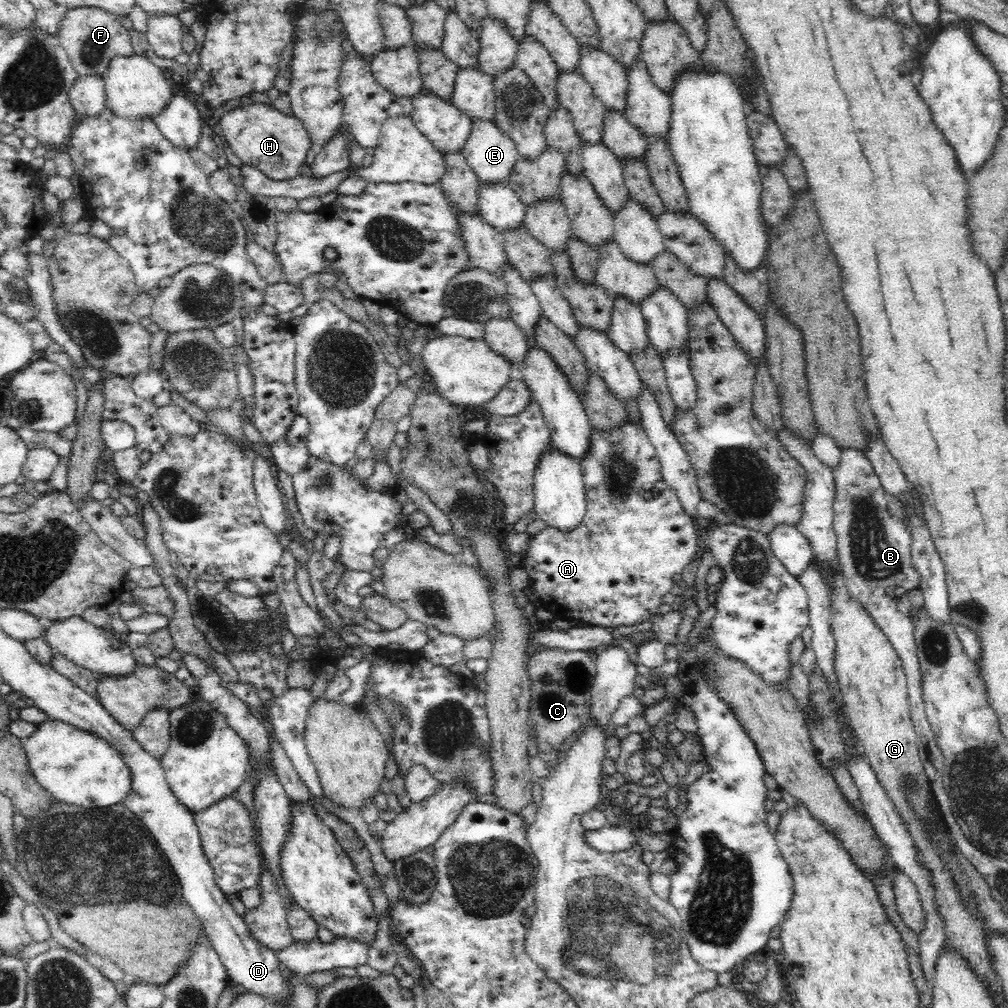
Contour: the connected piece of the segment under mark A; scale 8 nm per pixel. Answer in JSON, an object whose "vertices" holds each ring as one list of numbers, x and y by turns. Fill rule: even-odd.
{"vertices":[[626,418,616,430,590,430,590,452,581,462,587,496,587,510,582,522,570,532,560,533,546,526,531,535,521,560,521,567,528,574,539,604,554,615,554,620,618,629,643,623,659,613,660,598,674,585,672,578,681,573,700,551,698,525,684,512,676,493,664,482,660,465,641,422,633,424]]}

